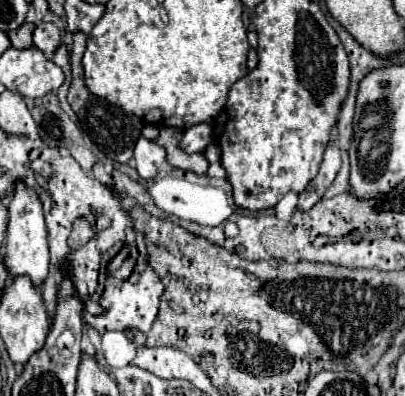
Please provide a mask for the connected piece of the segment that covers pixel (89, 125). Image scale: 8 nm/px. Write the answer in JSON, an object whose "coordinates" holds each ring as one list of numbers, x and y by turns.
{"coordinates":[[76,33,74,35,74,49,72,49,72,57,70,57,70,63,72,63,72,83,70,83,70,91,68,91,68,103,74,109,74,113,78,115,82,129,90,135,90,139,98,145,98,149,108,159,112,159,116,163,128,163,132,159,132,151,134,151,134,145,136,145,136,141,140,137,140,131,142,131,144,123,142,123,140,117,128,115,120,107,110,105,108,101,88,93,88,89,84,85,84,67,82,67,84,49,86,49,86,35,84,33]]}

